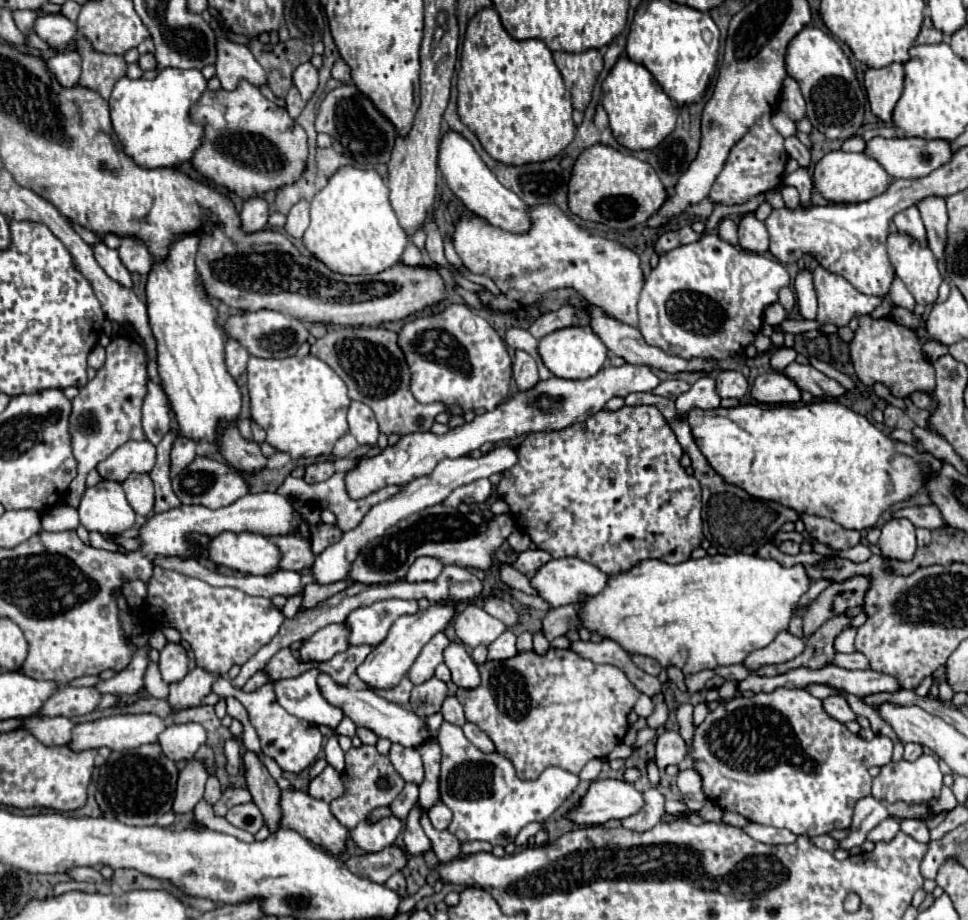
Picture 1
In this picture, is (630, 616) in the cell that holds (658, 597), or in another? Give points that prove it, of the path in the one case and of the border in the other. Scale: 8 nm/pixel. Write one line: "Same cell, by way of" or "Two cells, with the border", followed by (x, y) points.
Same cell, by way of (636, 621)

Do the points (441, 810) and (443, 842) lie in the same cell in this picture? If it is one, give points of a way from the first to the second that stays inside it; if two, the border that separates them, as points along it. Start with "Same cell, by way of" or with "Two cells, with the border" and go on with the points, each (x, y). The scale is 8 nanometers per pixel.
Two cells, with the border (428, 811), (430, 821), (433, 823), (433, 826), (437, 830), (447, 829)

